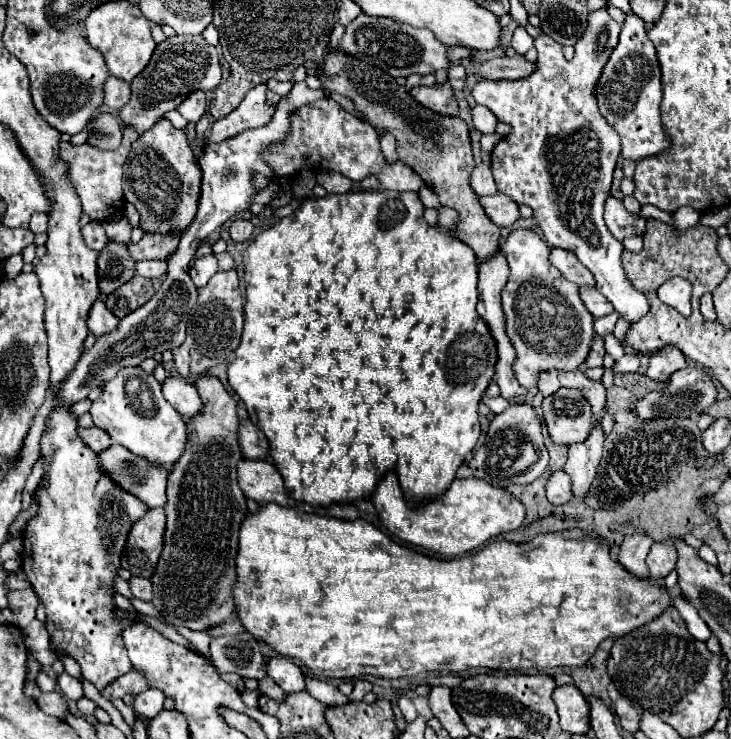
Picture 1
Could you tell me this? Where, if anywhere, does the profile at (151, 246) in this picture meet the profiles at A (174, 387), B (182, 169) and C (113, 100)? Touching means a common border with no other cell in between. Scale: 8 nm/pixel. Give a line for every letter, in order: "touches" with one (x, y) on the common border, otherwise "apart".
A: apart
B: touches (163, 234)
C: apart

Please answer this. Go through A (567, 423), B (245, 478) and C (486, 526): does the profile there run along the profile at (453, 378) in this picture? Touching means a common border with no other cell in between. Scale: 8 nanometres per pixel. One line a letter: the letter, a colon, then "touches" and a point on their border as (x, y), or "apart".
A: apart
B: touches (283, 481)
C: touches (402, 491)

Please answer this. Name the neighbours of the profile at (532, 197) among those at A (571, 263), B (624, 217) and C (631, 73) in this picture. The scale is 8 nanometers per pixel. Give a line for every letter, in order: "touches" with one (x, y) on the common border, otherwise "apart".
A: touches (579, 261)
B: touches (605, 222)
C: touches (595, 94)

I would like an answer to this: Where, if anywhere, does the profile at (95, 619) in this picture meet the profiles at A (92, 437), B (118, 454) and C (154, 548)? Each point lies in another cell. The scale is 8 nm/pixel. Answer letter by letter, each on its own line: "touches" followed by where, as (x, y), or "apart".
A: touches (85, 443)
B: touches (118, 485)
C: touches (127, 537)

